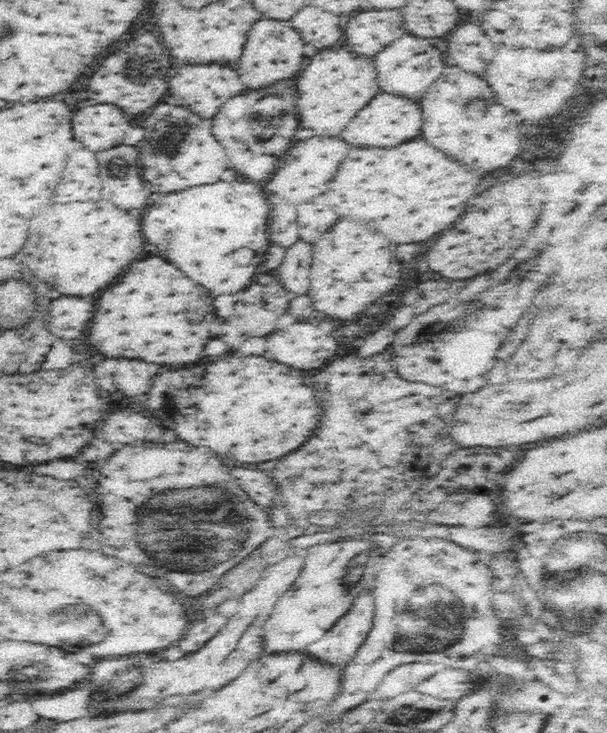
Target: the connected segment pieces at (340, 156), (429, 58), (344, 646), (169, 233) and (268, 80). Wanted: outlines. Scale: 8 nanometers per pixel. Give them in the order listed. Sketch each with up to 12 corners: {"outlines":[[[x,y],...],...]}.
{"outlines":[[[298,142],[268,182],[287,200],[328,193],[350,144]],[[430,38],[376,54],[378,88],[424,94],[448,60]],[[367,596],[304,652],[345,668],[373,625]],[[244,178],[166,194],[144,234],[212,294],[252,280],[270,240]],[[258,20],[240,54],[248,88],[292,76],[304,62],[300,34]]]}

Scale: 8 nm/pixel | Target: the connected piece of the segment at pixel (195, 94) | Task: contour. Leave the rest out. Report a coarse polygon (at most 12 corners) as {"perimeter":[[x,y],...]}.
{"perimeter":[[186,64],[170,78],[178,104],[214,116],[246,86],[222,64]]}

